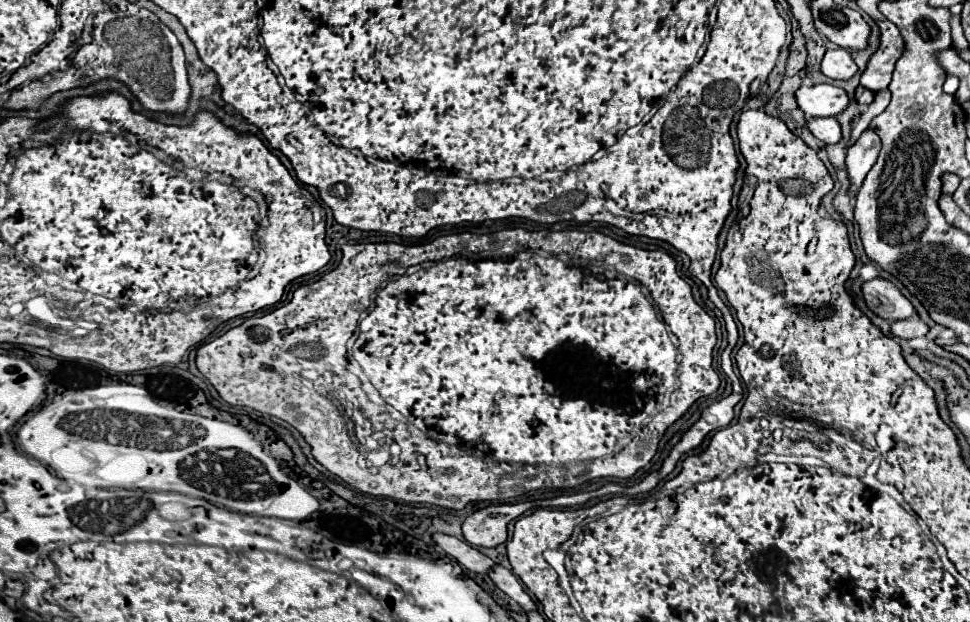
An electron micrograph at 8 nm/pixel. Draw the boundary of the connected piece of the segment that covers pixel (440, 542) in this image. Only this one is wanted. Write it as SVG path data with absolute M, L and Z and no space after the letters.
M435 534L433 540L437 542L437 546L441 546L445 550L445 554L449 554L461 566L465 566L467 570L471 570L475 574L489 574L495 566L495 562L491 558L487 558L477 548L469 546L467 542L459 540L459 538L453 538L447 534Z

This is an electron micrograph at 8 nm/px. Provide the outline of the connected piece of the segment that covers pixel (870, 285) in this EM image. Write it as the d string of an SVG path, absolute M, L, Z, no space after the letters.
M875 278L863 284L863 298L877 316L889 320L903 320L917 314L913 304L901 294L901 290L883 278Z

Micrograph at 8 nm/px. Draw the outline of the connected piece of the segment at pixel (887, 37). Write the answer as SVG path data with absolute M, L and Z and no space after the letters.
M877 22L881 28L881 46L871 56L867 70L861 74L861 86L865 86L871 92L879 92L887 88L895 62L905 50L903 38L893 22Z

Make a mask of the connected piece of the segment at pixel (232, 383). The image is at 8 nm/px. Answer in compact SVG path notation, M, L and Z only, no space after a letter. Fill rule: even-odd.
M525 228L501 230L501 232L491 234L491 238L493 236L495 238L507 236L507 240L499 248L493 250L495 260L491 260L491 256L483 256L483 254L449 258L455 254L457 248L463 250L459 236L453 236L453 234L439 236L429 244L419 243L415 246L405 246L405 244L395 242L345 244L341 248L343 254L341 264L335 270L321 276L317 282L299 286L293 292L293 298L289 304L279 306L261 318L247 318L241 326L235 326L229 332L225 332L223 336L215 338L213 342L199 346L197 368L215 386L215 390L219 392L219 396L225 402L229 402L233 406L247 406L247 408L259 410L263 414L277 416L277 418L289 422L291 426L295 426L303 434L307 444L313 448L311 454L321 466L325 466L331 474L339 476L351 488L355 488L363 494L369 494L369 496L385 496L385 498L393 498L399 502L433 504L433 506L441 506L441 508L449 508L449 510L463 510L469 502L507 502L511 498L523 496L523 494L533 492L533 490L569 490L583 484L583 482L598 478L617 480L631 478L637 470L641 470L651 462L651 458L657 452L657 444L663 438L665 430L671 424L675 424L689 410L689 406L695 400L699 400L701 396L709 396L709 394L717 392L719 376L711 368L711 362L713 362L711 352L713 352L715 342L717 342L713 318L693 300L691 286L679 278L677 268L675 268L675 260L661 250L635 248L635 246L617 242L617 240L613 240L601 232L579 232L579 230L561 232L561 252L555 252L555 254L565 252L565 254L579 256L579 258L603 258L605 264L611 266L611 268L607 268L603 264L603 260L575 260L575 258L561 260L559 256L553 256L553 254L547 254L547 256L537 254L525 246L527 244L527 230ZM425 260L433 260L433 264L423 266L417 272L405 274L405 270L409 266L421 264ZM375 290L377 290L375 306L361 320L361 314L371 306L371 298L373 298ZM358 323L359 335L354 345L353 359L361 359L362 353L365 353L365 362L359 360L361 368L363 368L365 376L369 378L369 382L377 388L377 392L384 400L387 409L373 404L367 398L367 394L361 390L359 378L345 370L345 364L348 364L349 360L346 344L357 331ZM388 405L399 410L406 417L406 421L393 420L388 414ZM407 429L419 429L422 435L413 436L407 432Z

